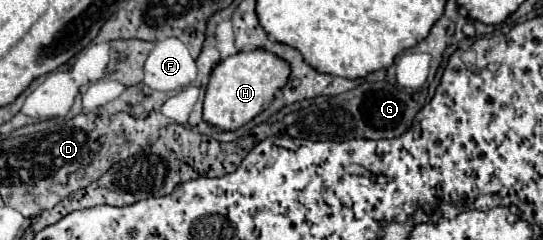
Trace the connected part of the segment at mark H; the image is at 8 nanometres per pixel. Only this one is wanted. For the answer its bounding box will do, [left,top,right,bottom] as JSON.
[203,49,291,131]

